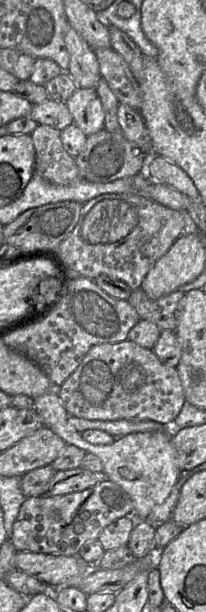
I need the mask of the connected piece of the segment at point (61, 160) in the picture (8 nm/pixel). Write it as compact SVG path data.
M41 125L30 134L34 149L34 172L50 183L69 185L80 178L75 158L65 150L61 141L61 131Z

